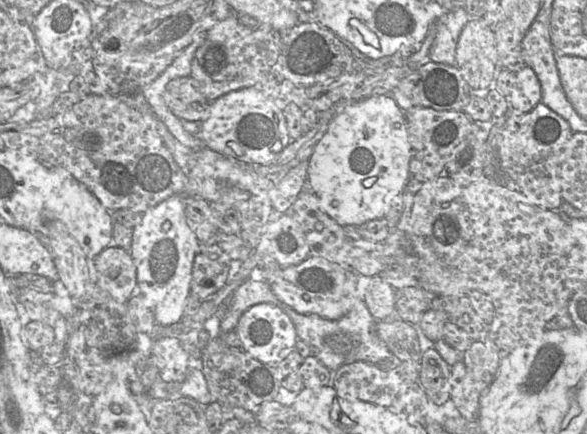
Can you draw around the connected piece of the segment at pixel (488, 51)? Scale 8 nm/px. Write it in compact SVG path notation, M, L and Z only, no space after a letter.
M469 21L458 39L454 63L474 91L488 89L497 63L493 25Z

